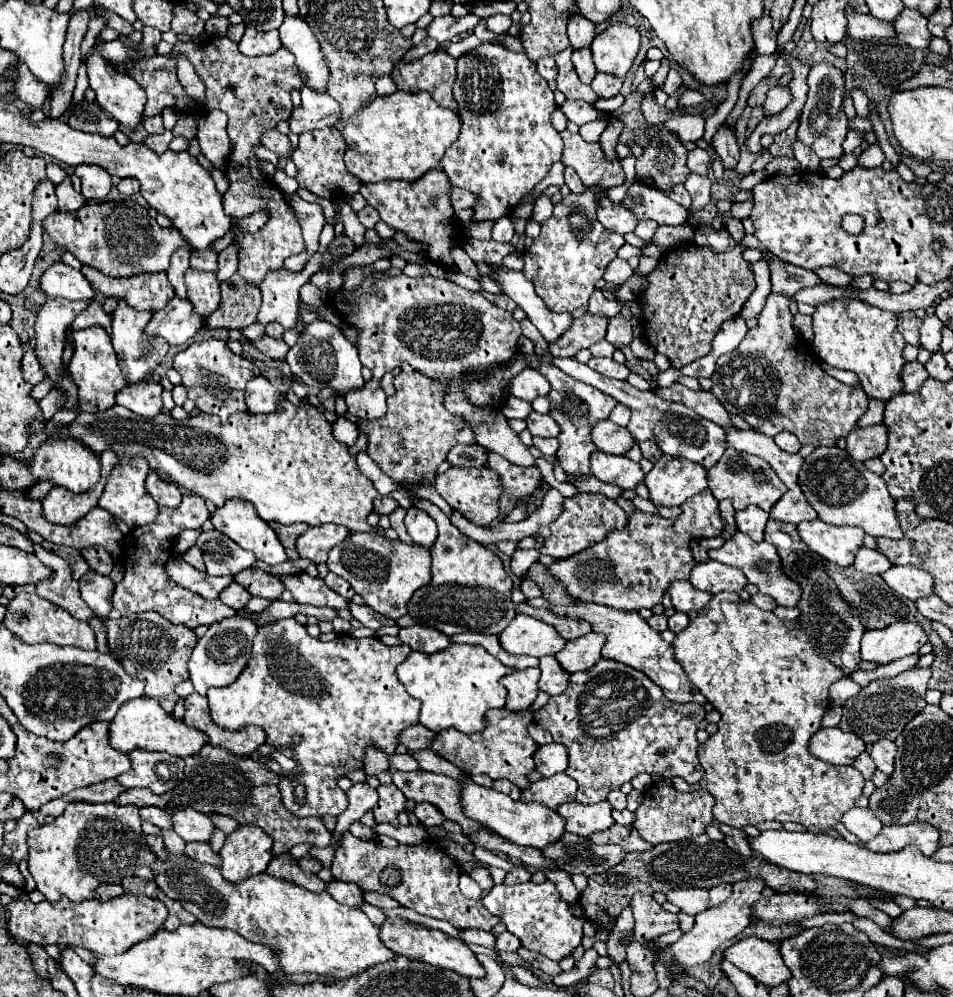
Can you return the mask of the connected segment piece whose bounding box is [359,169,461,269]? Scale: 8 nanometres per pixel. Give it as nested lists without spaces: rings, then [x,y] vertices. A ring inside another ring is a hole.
[[[431,169],[417,181],[379,181],[361,185],[361,195],[367,199],[371,207],[375,207],[381,215],[381,219],[393,227],[395,231],[401,231],[407,235],[411,243],[425,245],[425,257],[431,259],[437,265],[443,265],[447,269],[455,269],[455,261],[451,257],[451,251],[457,245],[461,245],[461,239],[457,239],[457,225],[455,225],[455,209],[451,205],[451,189],[449,177],[443,169]]]

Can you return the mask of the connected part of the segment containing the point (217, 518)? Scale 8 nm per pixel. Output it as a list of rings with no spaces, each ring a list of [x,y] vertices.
[[[229,499],[227,505],[223,507],[217,507],[215,513],[211,515],[211,523],[217,531],[225,533],[229,539],[233,539],[239,547],[247,549],[247,551],[253,551],[255,557],[267,565],[277,565],[277,563],[283,563],[287,559],[285,555],[285,549],[281,545],[281,541],[277,539],[275,531],[263,521],[259,519],[259,515],[255,513],[253,505],[249,501],[241,501],[241,499]]]

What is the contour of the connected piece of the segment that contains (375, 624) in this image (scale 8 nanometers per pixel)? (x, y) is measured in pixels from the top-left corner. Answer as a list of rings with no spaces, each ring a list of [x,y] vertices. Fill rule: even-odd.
[[[353,601],[349,603],[349,611],[351,611],[351,615],[353,615],[355,619],[359,619],[365,627],[371,627],[371,629],[381,629],[381,627],[385,627],[385,625],[393,625],[393,623],[395,623],[393,619],[387,619],[387,617],[375,613],[371,607],[367,607],[367,605],[357,605],[357,603],[353,603]]]

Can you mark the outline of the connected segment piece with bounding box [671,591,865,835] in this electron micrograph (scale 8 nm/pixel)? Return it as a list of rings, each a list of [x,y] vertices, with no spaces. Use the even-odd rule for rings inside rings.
[[[719,593],[713,595],[711,601],[697,613],[697,617],[687,625],[687,629],[683,629],[681,633],[675,635],[673,643],[671,643],[673,651],[675,651],[675,661],[681,663],[681,667],[685,669],[689,681],[707,697],[707,701],[721,713],[721,721],[719,731],[715,735],[711,735],[703,745],[699,745],[699,761],[705,769],[703,779],[697,783],[699,789],[709,791],[715,797],[715,819],[719,823],[725,823],[729,827],[745,827],[745,825],[757,825],[761,821],[795,821],[799,825],[803,825],[809,833],[827,833],[829,829],[835,829],[835,825],[841,821],[841,817],[855,807],[855,801],[863,795],[863,775],[855,769],[855,767],[845,767],[845,765],[831,765],[825,761],[819,761],[817,757],[813,757],[807,749],[811,735],[821,727],[821,717],[829,705],[829,685],[835,683],[837,679],[841,679],[845,673],[843,669],[835,667],[831,661],[827,661],[825,657],[817,655],[815,649],[809,643],[809,637],[803,631],[791,631],[783,625],[781,619],[777,619],[773,613],[763,611],[755,605],[751,605],[749,601],[743,601],[737,593]]]

